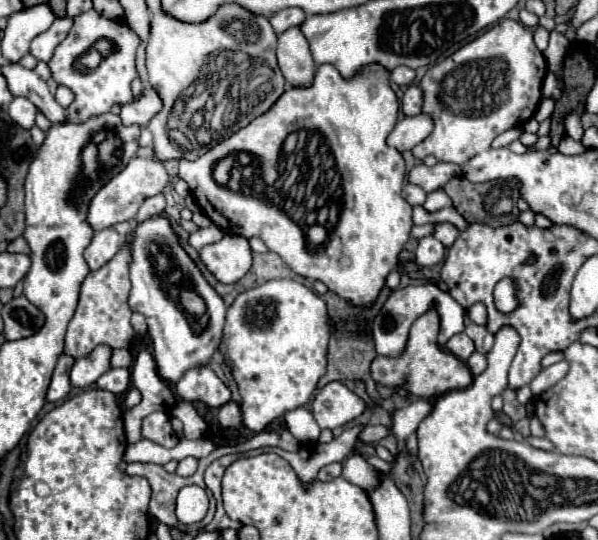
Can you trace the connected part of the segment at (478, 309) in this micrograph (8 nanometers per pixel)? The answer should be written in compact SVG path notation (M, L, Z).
M483 302L473 304L467 312L469 312L469 318L471 318L475 324L481 324L481 326L487 324L487 310L485 310L485 304L483 304Z

